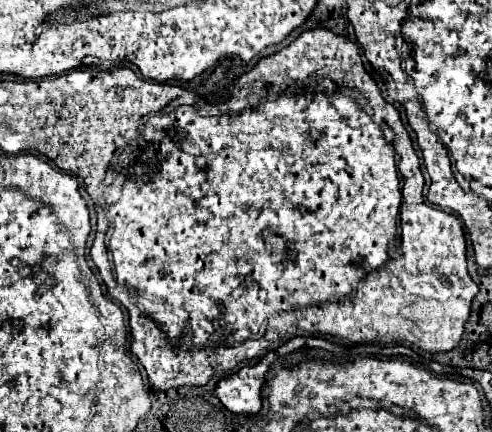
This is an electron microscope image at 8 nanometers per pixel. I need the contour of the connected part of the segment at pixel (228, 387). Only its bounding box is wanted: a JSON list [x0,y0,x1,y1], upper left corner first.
[215,351,277,413]

